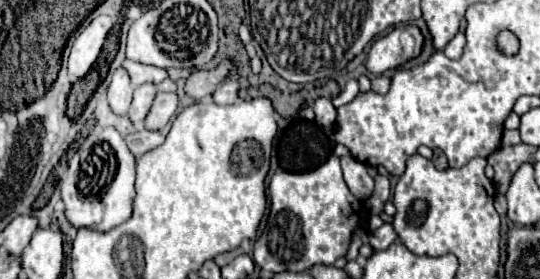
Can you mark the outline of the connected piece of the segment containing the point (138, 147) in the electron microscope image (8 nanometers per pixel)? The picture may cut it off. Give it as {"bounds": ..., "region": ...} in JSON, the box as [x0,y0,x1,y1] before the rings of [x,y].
{"bounds":[126,130,164,158],"region":[[[138,130],[130,136],[126,136],[126,144],[130,148],[130,152],[140,158],[144,152],[160,146],[164,142],[164,136],[160,132],[146,132],[146,130]]]}

